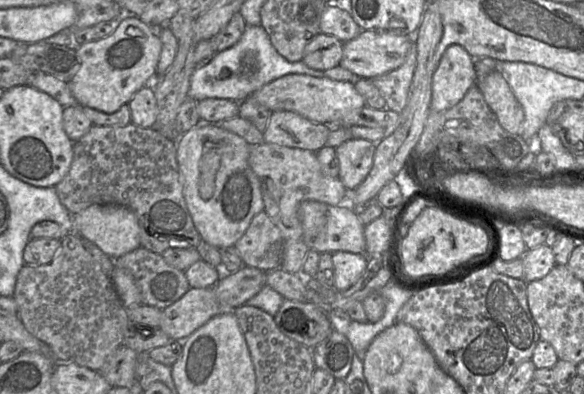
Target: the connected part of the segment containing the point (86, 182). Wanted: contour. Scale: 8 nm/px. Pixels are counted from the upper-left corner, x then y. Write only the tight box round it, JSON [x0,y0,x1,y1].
[55,123,201,254]

